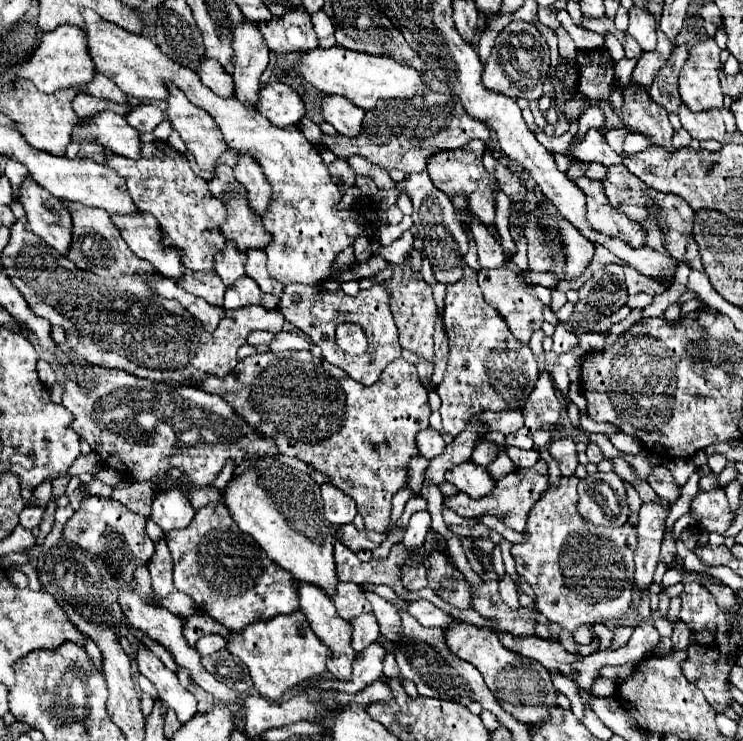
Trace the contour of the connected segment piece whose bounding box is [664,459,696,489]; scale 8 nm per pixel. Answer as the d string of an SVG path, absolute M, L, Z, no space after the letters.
M676 459L676 461L668 461L668 463L664 463L664 465L672 471L678 489L682 489L682 487L686 485L688 477L690 477L690 475L694 473L694 469L696 469L696 465L694 465L692 459Z

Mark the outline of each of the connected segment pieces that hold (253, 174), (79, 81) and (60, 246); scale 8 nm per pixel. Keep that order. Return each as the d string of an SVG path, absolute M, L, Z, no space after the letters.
M238 155L238 165L234 167L234 177L238 183L244 185L246 193L248 193L250 211L258 217L264 217L264 213L268 211L268 205L270 205L272 187L268 187L268 181L266 181L262 169L250 157Z
M60 25L60 29L54 29L54 31L46 31L46 33L40 31L38 37L40 41L32 49L32 53L28 53L28 59L24 63L14 65L12 69L14 75L18 79L32 81L44 93L54 93L58 89L68 89L68 87L84 91L86 83L92 79L96 69L92 65L92 59L86 53L88 49L86 49L82 29L76 25Z
M30 177L22 181L18 201L26 211L26 229L42 237L58 253L66 255L72 241L72 219L68 209Z

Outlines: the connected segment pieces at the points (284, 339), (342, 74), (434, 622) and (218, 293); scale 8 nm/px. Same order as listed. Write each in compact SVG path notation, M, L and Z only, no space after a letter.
M282 331L282 333L275 335L270 345L270 351L278 353L285 350L310 350L310 347L312 347L310 339L300 337L300 335L296 335L296 333L286 333L286 331Z
M340 45L322 49L316 47L308 53L302 53L302 57L294 63L298 75L308 81L312 87L316 87L322 93L332 93L332 95L342 95L354 105L362 107L364 111L372 109L376 101L380 99L412 99L414 95L422 93L426 87L420 81L420 75L416 69L396 63L392 57L376 57L376 55L364 55L356 51L348 51Z
M418 599L418 601L410 601L406 611L420 623L420 625L428 625L428 627L448 627L454 617L442 613L438 607L434 607L430 601L426 599Z
M182 269L184 277L176 281L184 291L202 297L210 305L222 305L224 301L224 283L220 277L216 277L216 271L192 271L192 269Z

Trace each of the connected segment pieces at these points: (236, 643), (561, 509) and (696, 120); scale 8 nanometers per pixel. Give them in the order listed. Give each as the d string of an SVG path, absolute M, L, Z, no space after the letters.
M302 611L272 617L268 621L254 621L242 631L232 631L226 649L248 665L254 687L266 699L280 699L290 687L322 677L330 657L328 647L310 629Z
M570 475L570 477L562 477L558 487L552 487L548 485L548 489L544 491L544 495L536 501L536 505L530 509L528 513L528 519L526 519L526 527L524 527L524 533L528 535L526 543L522 545L512 545L510 553L516 561L516 571L518 575L522 575L530 587L534 589L534 595L536 595L536 609L548 617L552 623L558 623L560 627L566 627L570 631L574 631L578 625L582 623L592 623L592 621L598 621L598 619L618 619L622 615L626 615L626 611L630 609L630 597L632 597L632 591L634 591L634 549L636 549L636 543L638 543L638 537L636 537L636 529L630 527L630 525L622 525L622 527L598 527L598 525L592 525L588 521L580 521L578 513L576 513L576 481L578 477L576 475Z
M680 105L678 117L682 121L682 127L692 135L696 141L716 139L720 143L726 141L726 129L722 123L722 115L718 109L704 111L704 113L692 113L688 107Z

